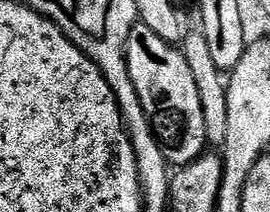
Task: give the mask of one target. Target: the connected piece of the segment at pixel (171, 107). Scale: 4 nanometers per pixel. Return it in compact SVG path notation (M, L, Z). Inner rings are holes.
M136 22L135 28L129 33L129 77L133 77L137 97L141 97L141 105L159 139L167 162L175 169L188 167L208 150L203 95L199 92L199 83L195 80L195 71L191 68L190 61L179 49L157 37L157 33L153 33L153 29L149 29L144 23Z

